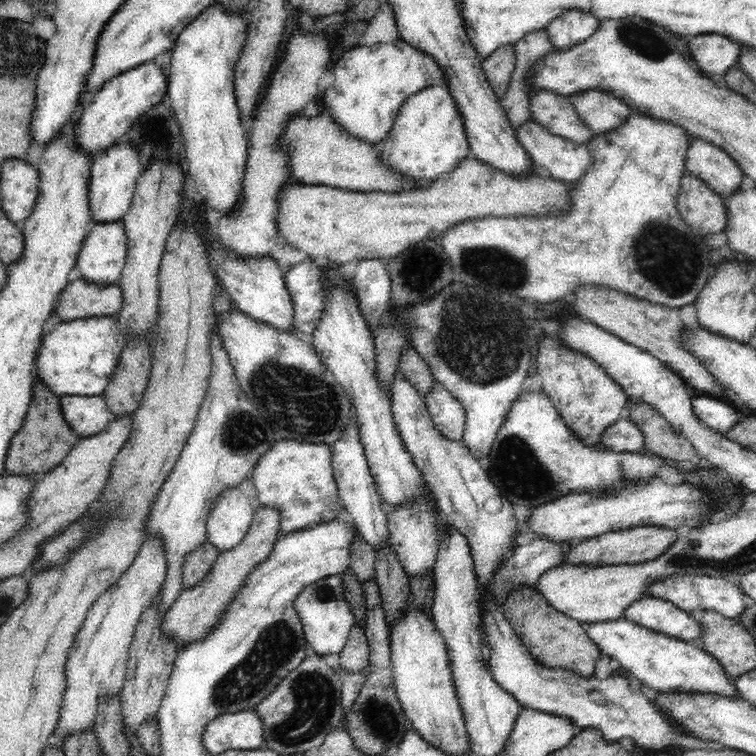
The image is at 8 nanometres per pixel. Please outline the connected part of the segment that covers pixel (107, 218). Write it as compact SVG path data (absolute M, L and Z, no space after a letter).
M122 141L113 144L110 149L94 156L88 182L89 212L93 224L120 221L132 204L133 194L145 166L140 161L140 153Z

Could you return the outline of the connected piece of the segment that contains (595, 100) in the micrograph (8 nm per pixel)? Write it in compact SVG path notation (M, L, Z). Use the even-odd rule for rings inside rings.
M586 90L569 95L569 101L579 114L579 119L595 135L616 130L630 115L631 108L614 94L604 90Z

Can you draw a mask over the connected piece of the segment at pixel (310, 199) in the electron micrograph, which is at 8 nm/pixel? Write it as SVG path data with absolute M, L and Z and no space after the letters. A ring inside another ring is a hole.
M468 156L452 172L436 179L427 187L403 190L402 193L360 192L326 185L290 182L280 188L280 194L276 194L276 230L280 230L279 236L284 238L289 246L300 250L318 265L340 266L355 260L392 259L420 242L429 239L440 241L444 230L456 226L458 222L464 222L465 219L488 218L489 215L518 218L525 215L550 214L554 210L568 210L568 206L572 204L568 196L570 190L571 183L542 178L536 173L528 173L523 177L508 176L492 165Z

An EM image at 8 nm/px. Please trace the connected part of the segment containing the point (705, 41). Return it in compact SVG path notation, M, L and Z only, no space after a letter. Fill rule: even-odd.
M704 34L687 40L694 66L705 77L722 76L736 66L744 46L732 41L726 35Z

